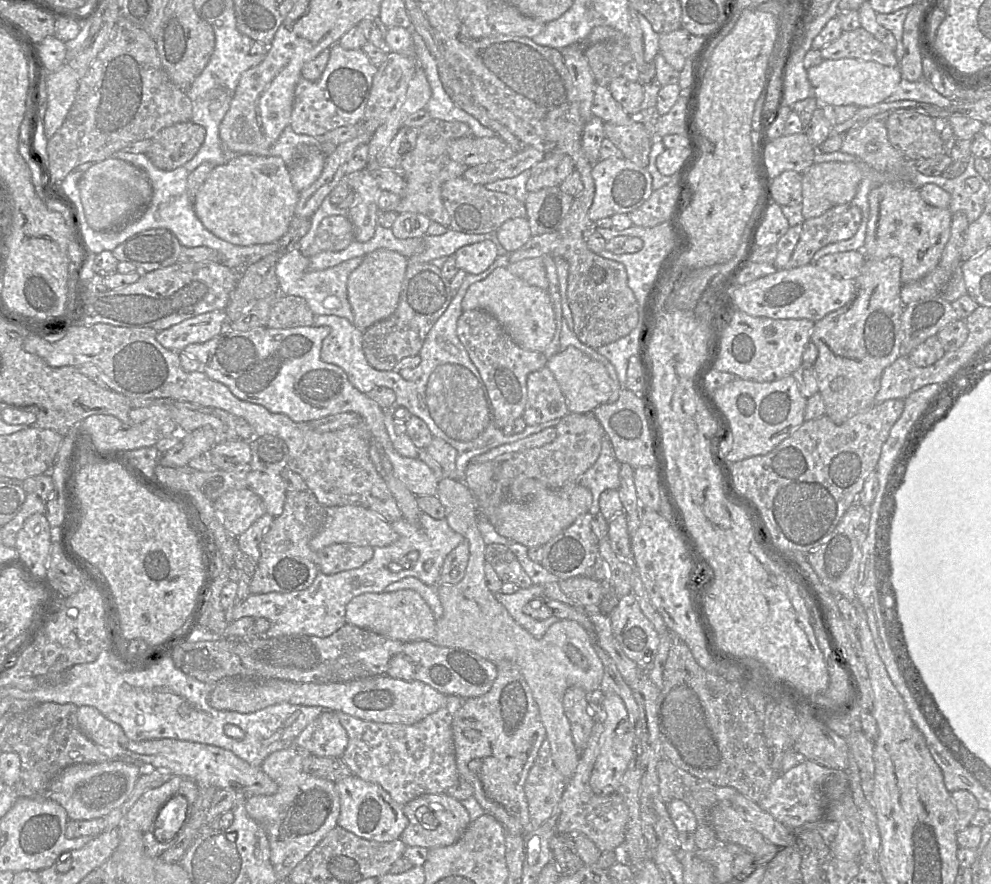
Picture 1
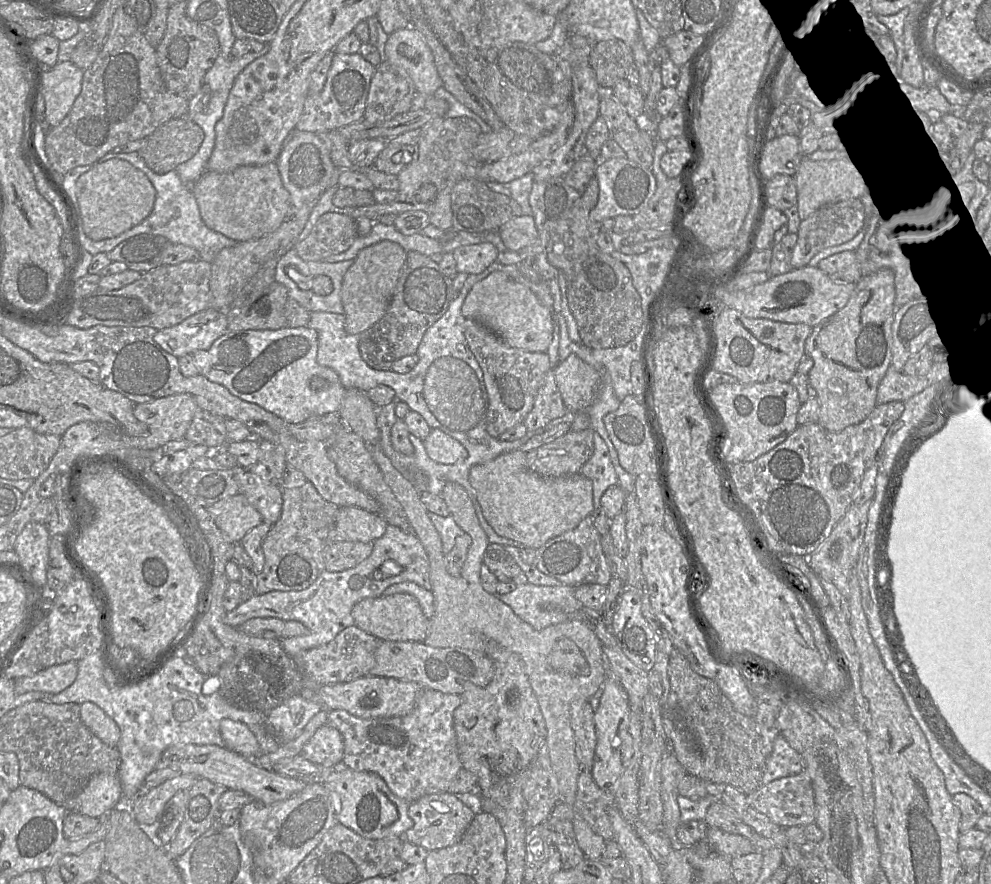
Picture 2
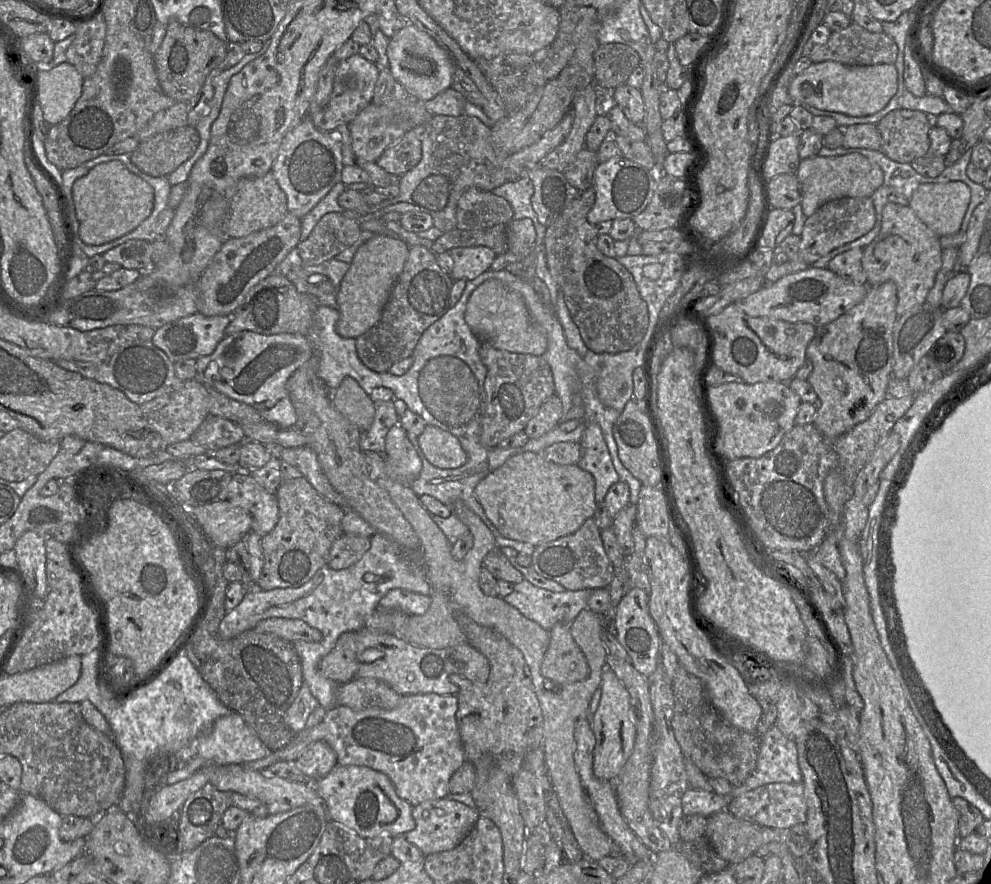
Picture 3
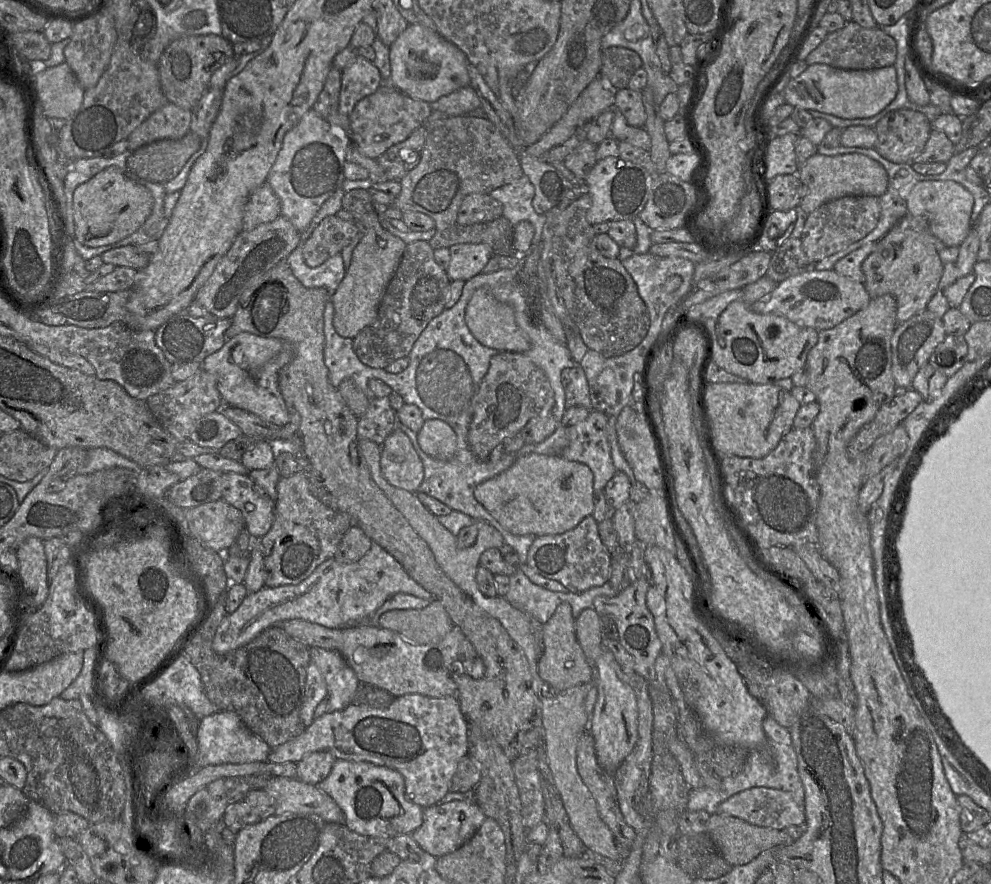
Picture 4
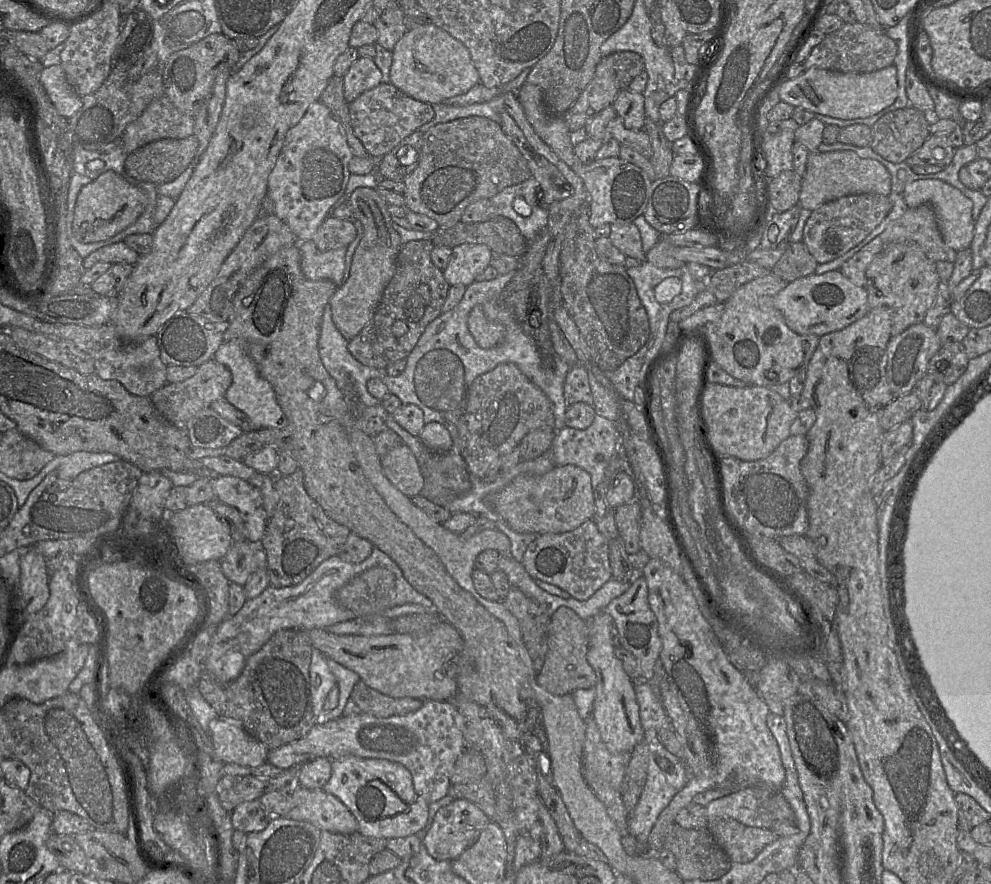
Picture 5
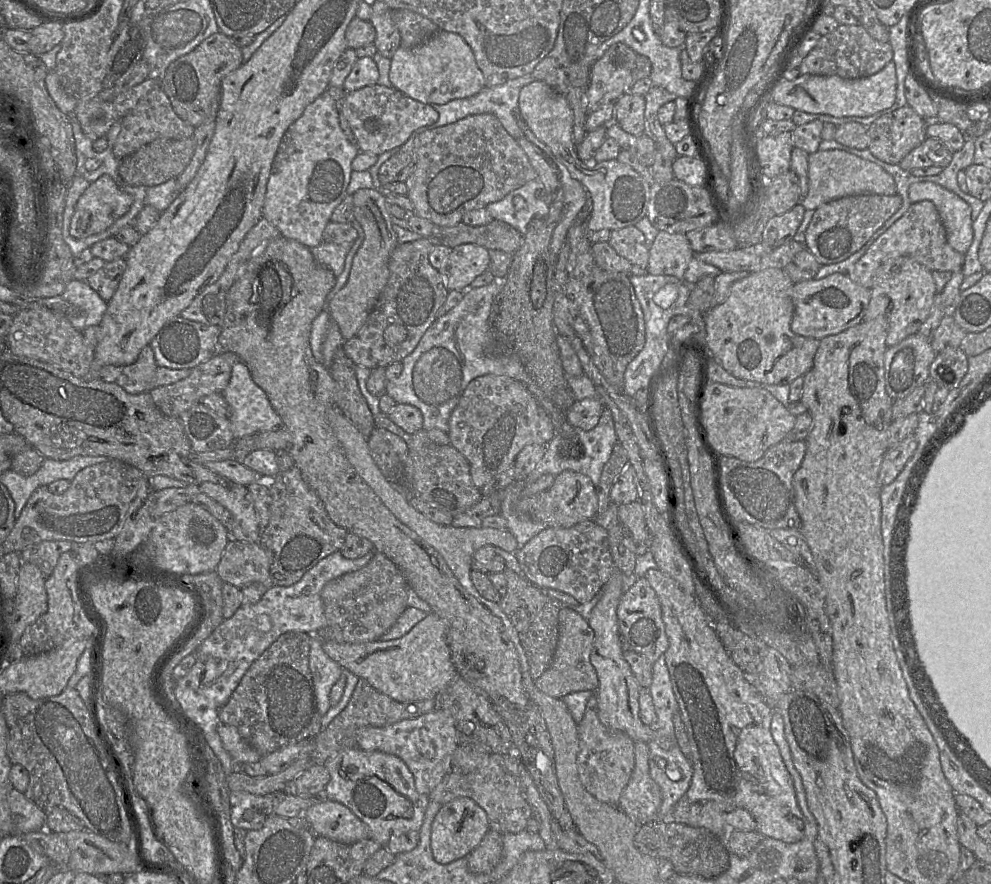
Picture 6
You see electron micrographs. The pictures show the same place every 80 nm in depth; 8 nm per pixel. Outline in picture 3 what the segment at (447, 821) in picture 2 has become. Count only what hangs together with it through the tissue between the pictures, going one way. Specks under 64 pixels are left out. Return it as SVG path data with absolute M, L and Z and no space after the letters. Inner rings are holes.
M448 797L428 800L413 806L412 816L416 822L416 826L405 834L405 838L409 843L418 847L424 856L452 850L457 847L480 817L477 809Z

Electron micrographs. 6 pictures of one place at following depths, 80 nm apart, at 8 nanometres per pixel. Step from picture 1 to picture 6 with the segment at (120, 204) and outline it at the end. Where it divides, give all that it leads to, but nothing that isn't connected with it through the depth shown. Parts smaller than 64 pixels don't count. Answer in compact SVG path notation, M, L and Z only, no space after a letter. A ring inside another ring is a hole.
M102 175L78 199L69 234L84 239L103 232L127 213L132 203L130 194L122 191L109 175Z

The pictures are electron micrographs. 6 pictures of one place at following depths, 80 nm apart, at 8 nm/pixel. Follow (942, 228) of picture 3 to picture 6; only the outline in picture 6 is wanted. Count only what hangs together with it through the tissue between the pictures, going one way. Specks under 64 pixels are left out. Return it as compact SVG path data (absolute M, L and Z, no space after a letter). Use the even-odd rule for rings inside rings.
M929 181L909 186L911 203L929 200L933 202L946 230L950 246L964 254L973 240L973 220L970 205L954 192Z

